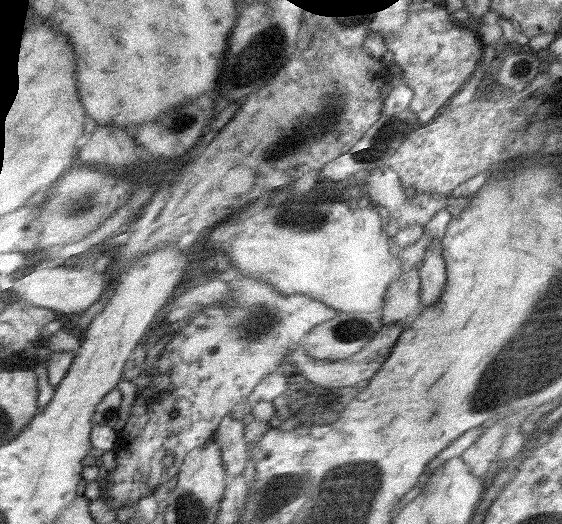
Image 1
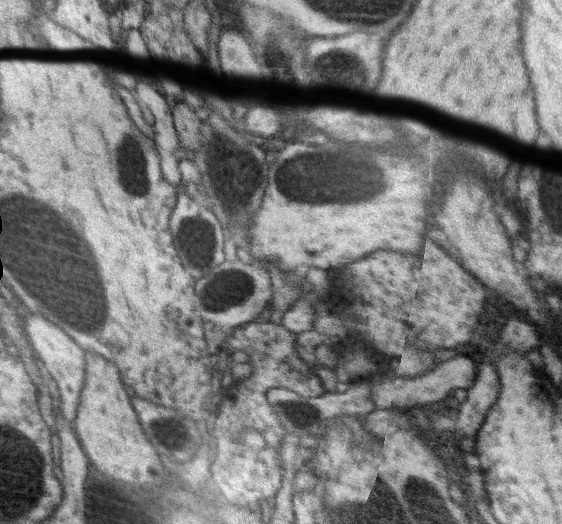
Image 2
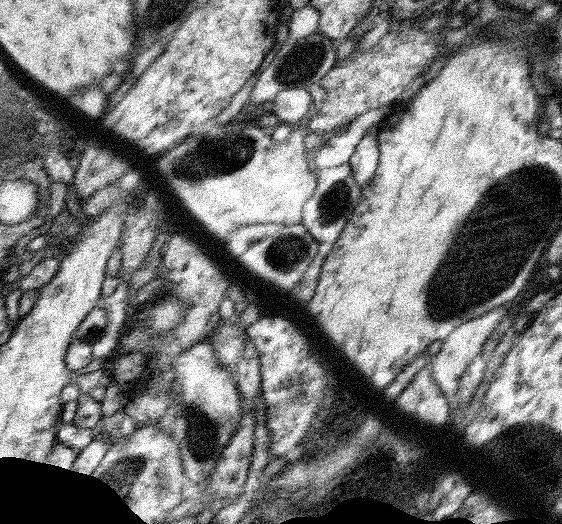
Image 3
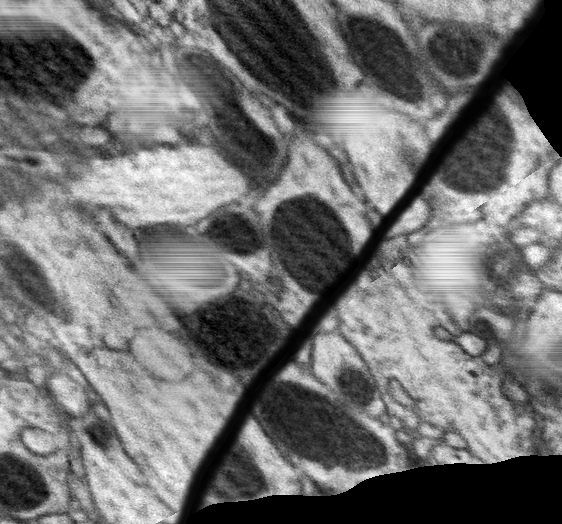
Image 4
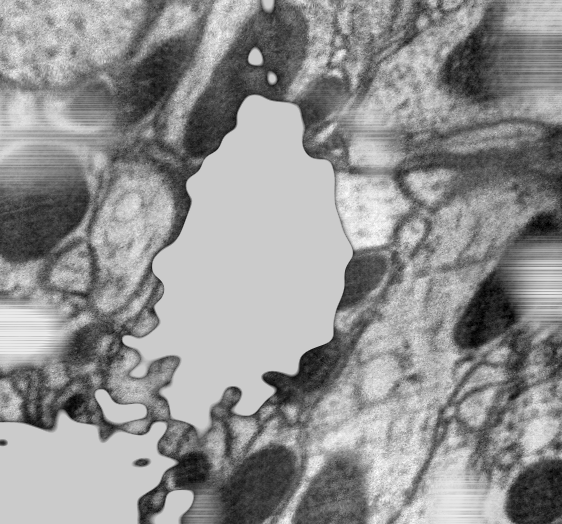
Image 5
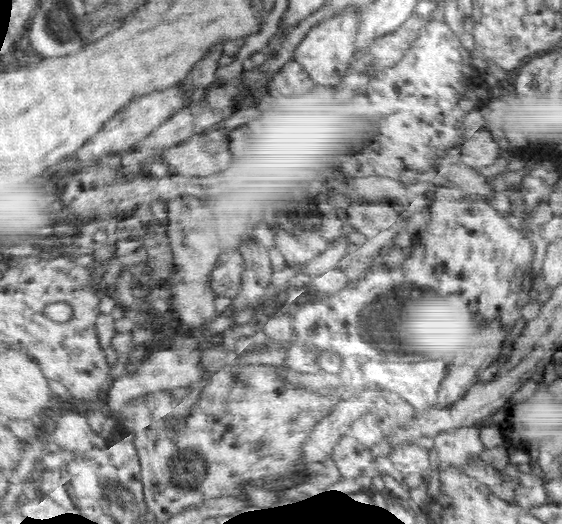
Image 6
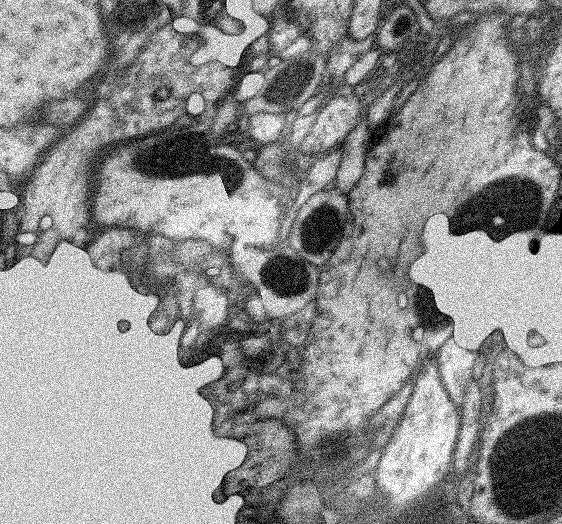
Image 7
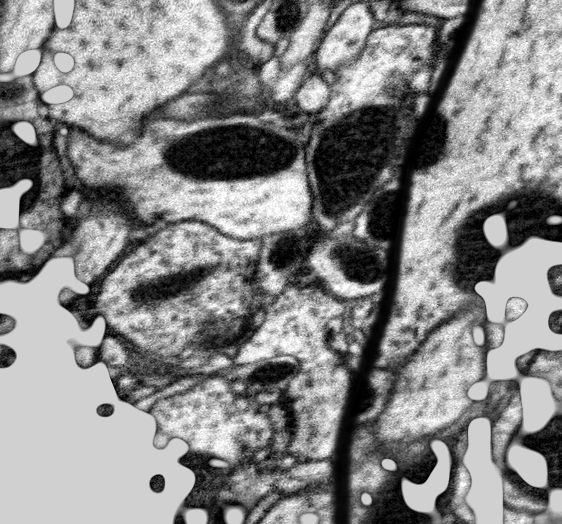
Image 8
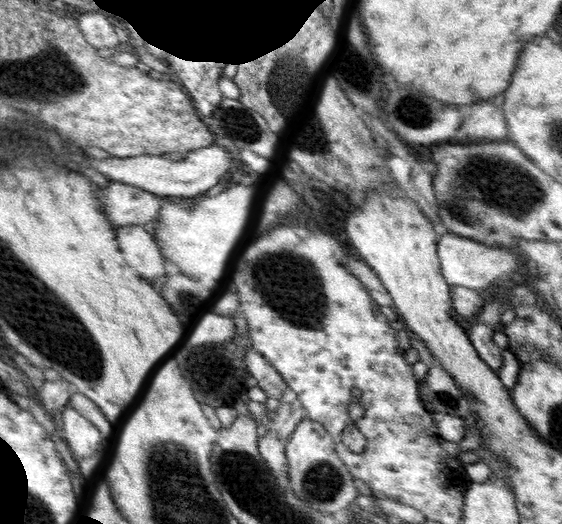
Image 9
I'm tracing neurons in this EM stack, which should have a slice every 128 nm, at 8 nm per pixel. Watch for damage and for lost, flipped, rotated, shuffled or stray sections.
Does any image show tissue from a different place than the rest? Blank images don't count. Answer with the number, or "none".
6

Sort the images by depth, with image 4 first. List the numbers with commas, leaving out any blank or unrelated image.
4, 5, 9, 1, 3, 7, 2, 8

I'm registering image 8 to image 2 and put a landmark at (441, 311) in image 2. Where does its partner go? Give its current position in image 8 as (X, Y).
(143, 299)

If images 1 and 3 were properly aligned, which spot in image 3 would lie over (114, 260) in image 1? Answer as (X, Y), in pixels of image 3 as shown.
(84, 166)

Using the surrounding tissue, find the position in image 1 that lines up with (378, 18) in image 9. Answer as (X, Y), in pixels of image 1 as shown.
(211, 21)

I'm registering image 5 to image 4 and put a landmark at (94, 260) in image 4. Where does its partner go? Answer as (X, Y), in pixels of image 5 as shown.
(436, 282)

